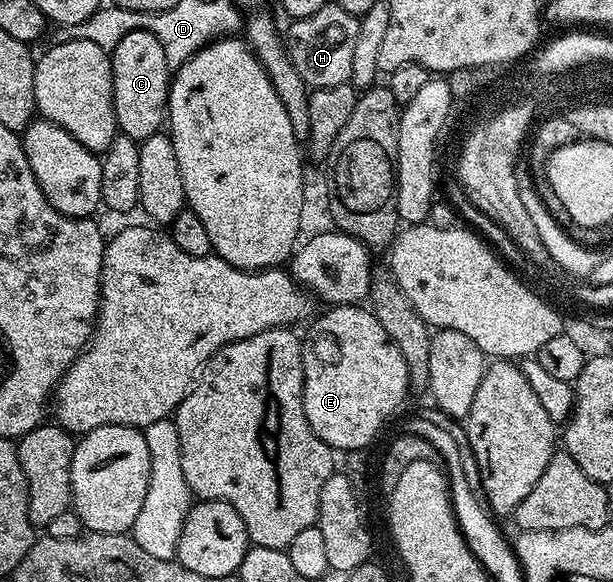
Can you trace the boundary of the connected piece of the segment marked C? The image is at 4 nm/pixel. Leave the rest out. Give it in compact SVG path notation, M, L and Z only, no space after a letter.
M128 31L124 39L113 42L110 53L114 114L121 136L141 143L156 135L167 124L172 71L164 59L164 47L152 31Z

